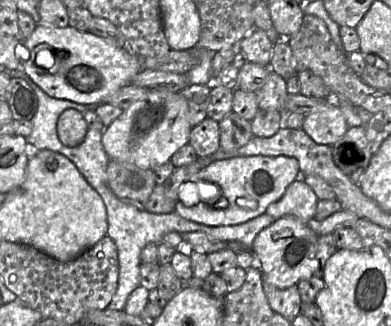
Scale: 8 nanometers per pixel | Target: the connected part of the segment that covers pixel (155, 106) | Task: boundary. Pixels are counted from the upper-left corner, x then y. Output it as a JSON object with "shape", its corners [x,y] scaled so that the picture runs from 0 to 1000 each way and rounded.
{"shape":[[[394,273],[340,313],[294,371],[266,393],[261,445],[281,488],[389,521],[432,497],[458,454],[483,439],[491,390],[473,298],[460,282]]]}

